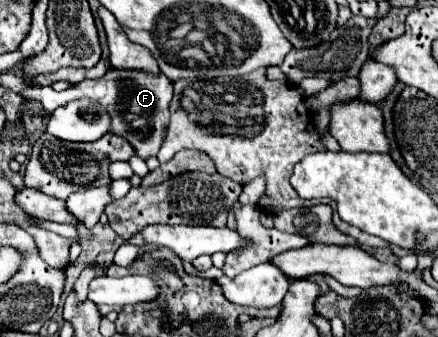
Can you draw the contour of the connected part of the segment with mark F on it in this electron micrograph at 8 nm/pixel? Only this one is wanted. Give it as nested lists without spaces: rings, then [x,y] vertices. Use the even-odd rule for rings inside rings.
[[[109,69],[107,75],[103,75],[101,79],[81,81],[79,85],[71,85],[65,91],[53,91],[51,87],[31,87],[21,95],[25,99],[39,99],[47,113],[69,103],[71,99],[85,97],[85,99],[93,99],[95,103],[101,103],[101,107],[109,111],[111,133],[121,135],[123,139],[129,139],[131,147],[135,149],[135,155],[147,161],[151,155],[157,155],[157,151],[161,149],[161,143],[165,141],[165,133],[169,125],[169,103],[173,97],[173,83],[165,79],[165,75],[161,73],[145,75],[143,71]]]

